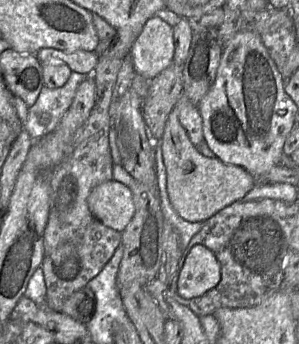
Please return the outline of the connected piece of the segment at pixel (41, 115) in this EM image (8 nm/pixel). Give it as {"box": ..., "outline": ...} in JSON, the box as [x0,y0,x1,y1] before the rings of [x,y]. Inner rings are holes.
{"box":[23,71,88,141],"outline":[[[72,71],[67,82],[58,88],[43,86],[23,125],[33,141],[37,141],[55,129],[68,110],[79,84],[88,79],[86,75]]]}

